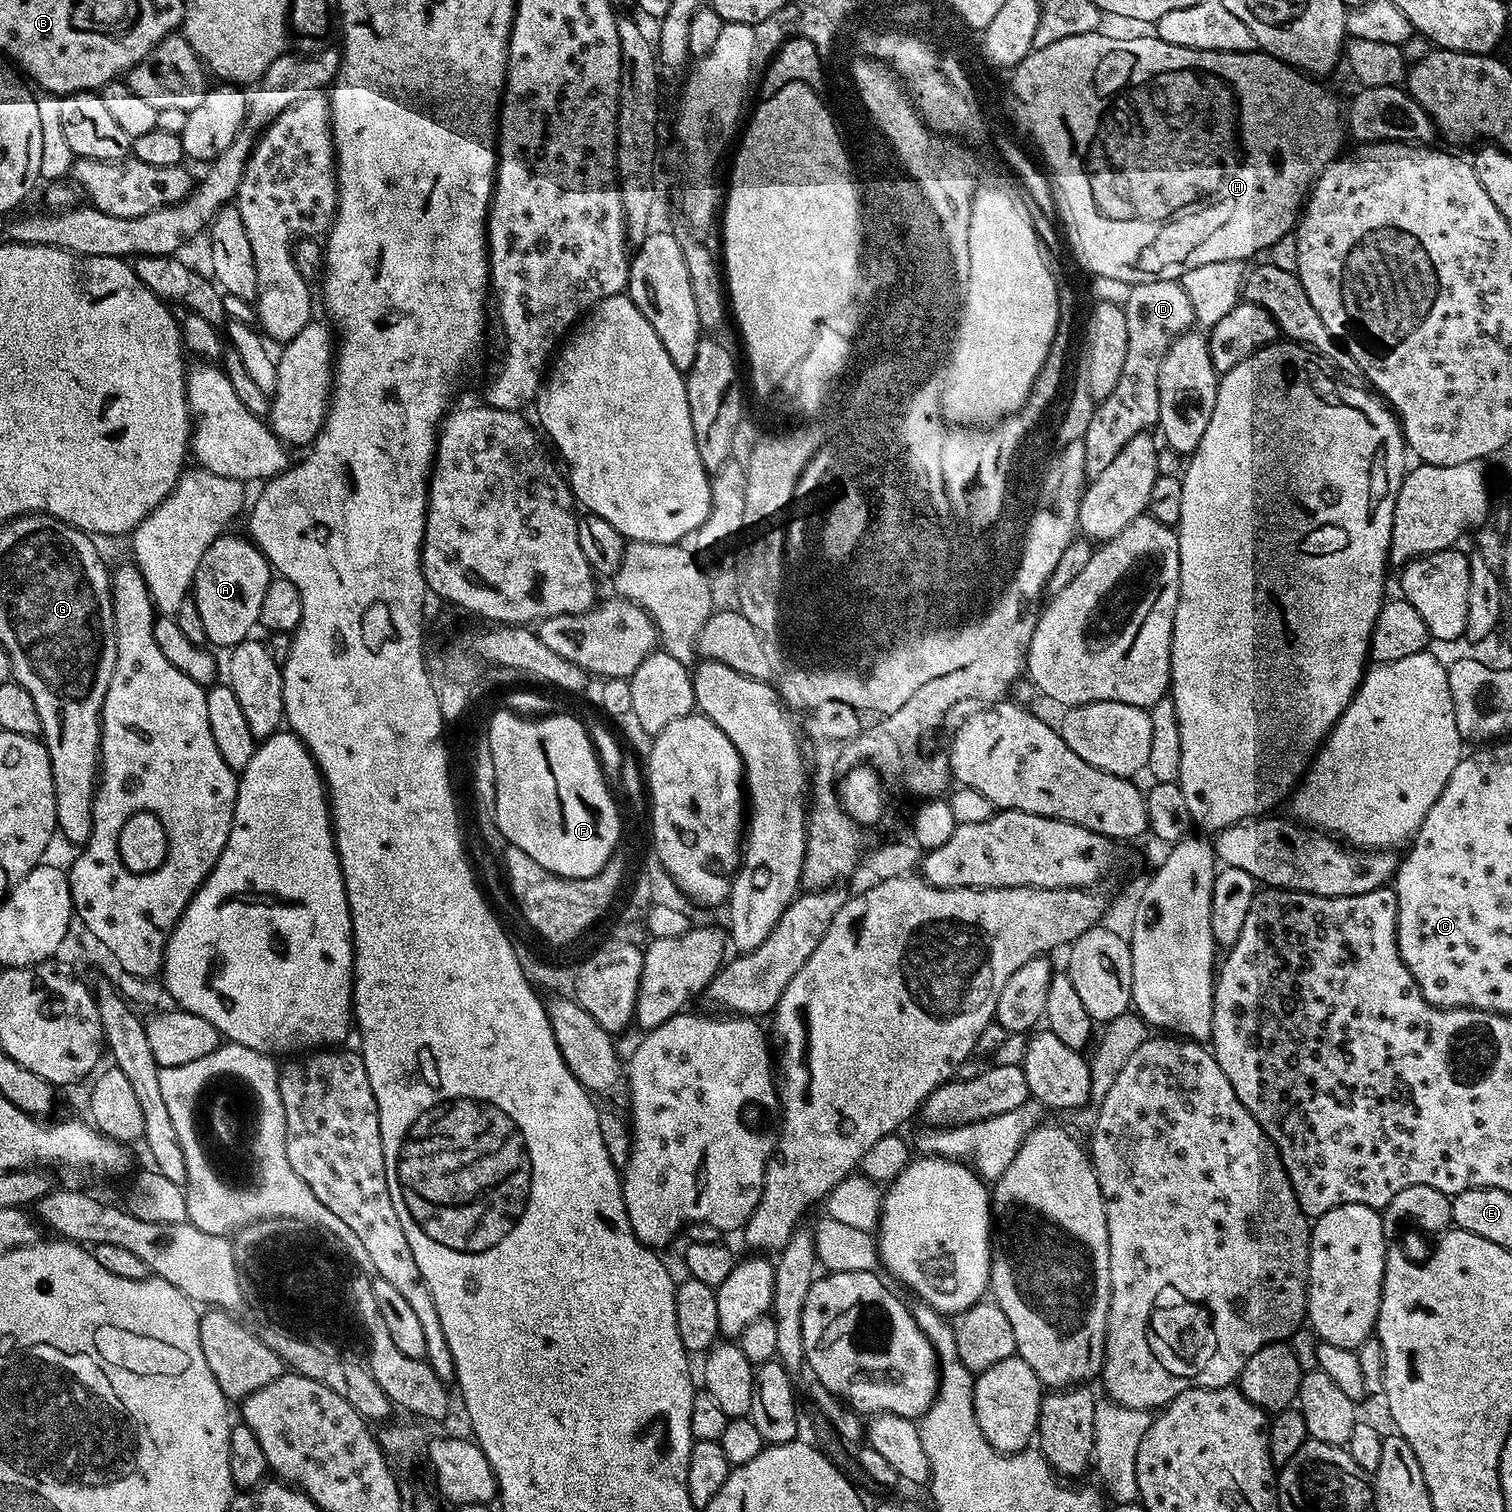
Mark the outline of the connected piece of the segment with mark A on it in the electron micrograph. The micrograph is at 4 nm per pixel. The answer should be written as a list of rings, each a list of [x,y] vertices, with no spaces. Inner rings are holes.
[[[221,534],[202,554],[202,562],[198,562],[196,576],[192,580],[191,599],[196,601],[198,614],[202,617],[202,626],[206,630],[208,644],[231,650],[242,641],[253,635],[252,627],[255,629],[260,622],[260,611],[262,610],[262,597],[266,595],[266,586],[274,579],[274,569],[266,557],[260,553],[260,549],[252,543],[251,539],[240,536],[228,536]]]

